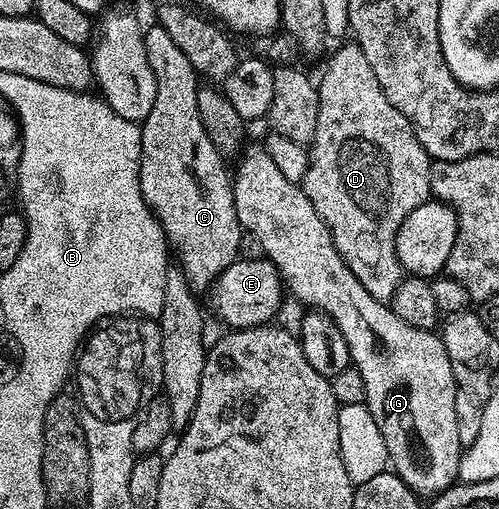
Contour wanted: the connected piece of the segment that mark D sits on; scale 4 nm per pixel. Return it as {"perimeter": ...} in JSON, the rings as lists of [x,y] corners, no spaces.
{"perimeter":[[[354,42],[347,43],[329,58],[324,77],[318,80],[318,126],[310,145],[310,163],[302,187],[322,222],[326,222],[332,245],[346,266],[375,300],[383,301],[402,279],[396,257],[398,230],[406,214],[430,198],[430,157],[418,142],[412,123],[390,106],[386,94],[382,94],[382,86],[378,86],[378,78],[374,78],[374,70],[370,70],[360,47]]]}

